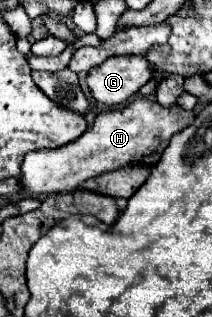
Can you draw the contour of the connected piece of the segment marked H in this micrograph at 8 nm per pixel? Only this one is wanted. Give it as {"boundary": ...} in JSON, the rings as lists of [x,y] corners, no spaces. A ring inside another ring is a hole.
{"boundary":[[[178,74],[166,76],[156,90],[156,100],[138,98],[130,106],[120,110],[102,112],[94,126],[90,126],[78,140],[64,148],[30,152],[22,164],[22,192],[30,196],[46,196],[58,192],[72,192],[88,178],[96,178],[104,172],[120,170],[128,164],[154,166],[160,154],[168,146],[170,138],[194,122],[194,112],[186,112],[176,104],[176,98],[184,92],[184,78]],[[170,106],[170,108],[164,108]]]}

